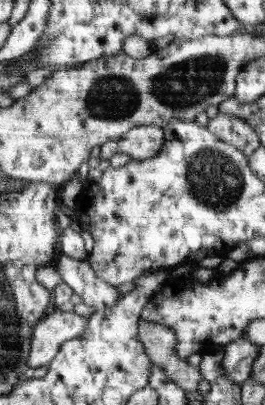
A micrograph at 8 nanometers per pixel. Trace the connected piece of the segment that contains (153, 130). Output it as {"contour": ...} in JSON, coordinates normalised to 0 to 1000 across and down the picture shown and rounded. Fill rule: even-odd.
{"contour":[[[536,309],[502,316],[449,343],[445,378],[475,378],[494,393],[543,398],[589,388],[615,365],[619,323],[574,309]]]}

